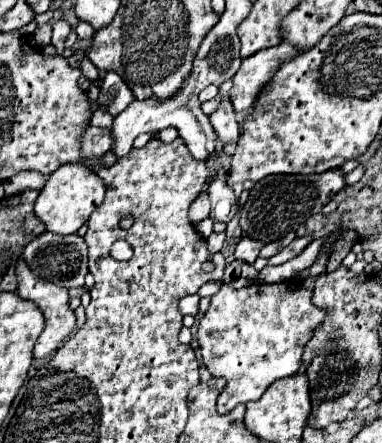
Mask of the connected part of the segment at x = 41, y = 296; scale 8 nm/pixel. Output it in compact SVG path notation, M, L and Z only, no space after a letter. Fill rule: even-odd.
M24 260L18 262L16 276L18 276L18 294L20 294L20 298L34 302L44 312L46 328L44 328L42 336L38 338L38 342L34 346L34 358L46 358L46 356L54 354L58 350L58 346L64 342L64 338L68 338L72 334L72 330L76 328L76 316L68 306L68 288L58 288L56 284L50 284L44 278L32 274L32 270L26 266Z

